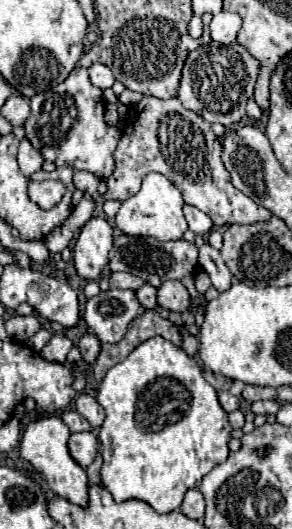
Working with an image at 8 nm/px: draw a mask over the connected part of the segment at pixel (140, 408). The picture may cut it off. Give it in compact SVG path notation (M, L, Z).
M152 337L140 343L124 361L114 365L102 379L96 399L106 411L106 419L98 435L104 457L100 477L102 485L118 503L140 499L156 513L170 513L180 507L188 489L198 489L204 475L228 457L232 427L226 411L218 403L214 387L204 381L198 363L164 337Z

